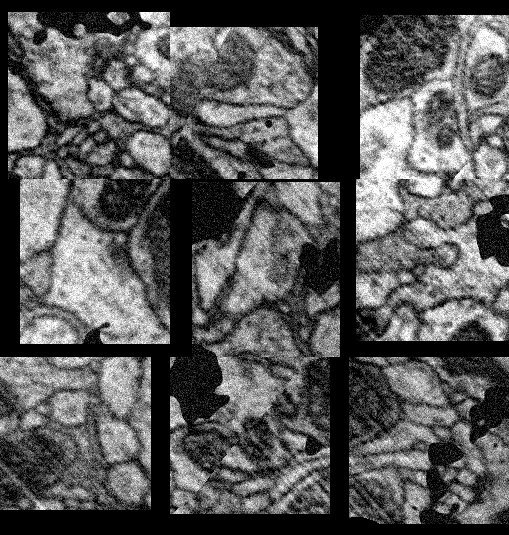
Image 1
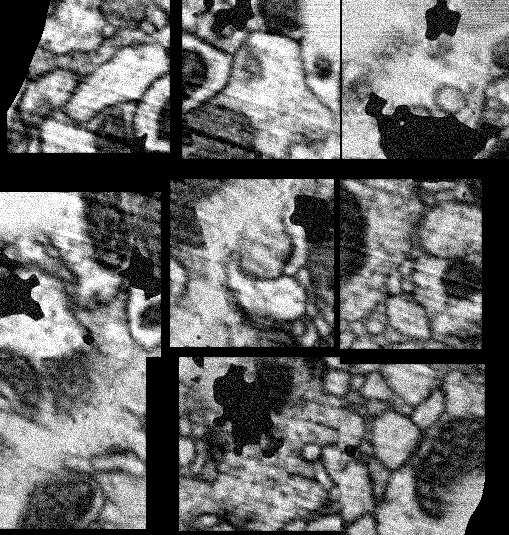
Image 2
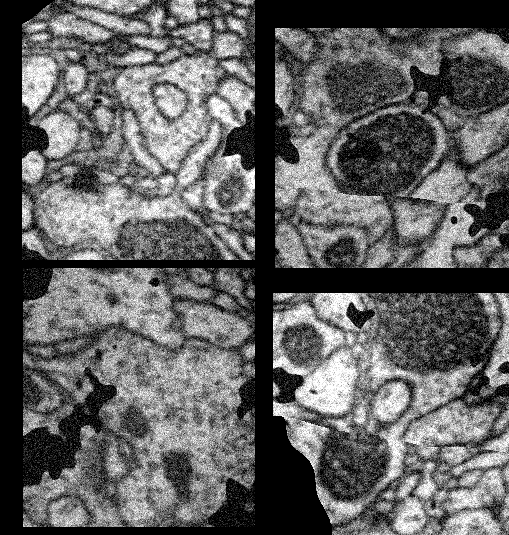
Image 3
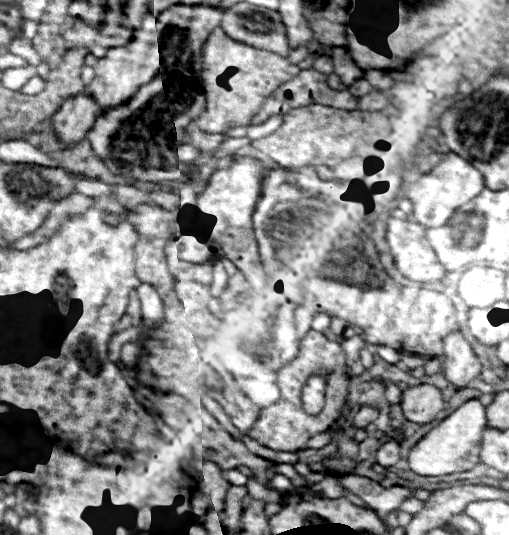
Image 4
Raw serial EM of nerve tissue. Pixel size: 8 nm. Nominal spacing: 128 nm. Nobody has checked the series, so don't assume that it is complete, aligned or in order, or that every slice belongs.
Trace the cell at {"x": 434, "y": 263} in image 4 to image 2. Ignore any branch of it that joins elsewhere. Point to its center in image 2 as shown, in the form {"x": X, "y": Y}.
{"x": 405, "y": 313}

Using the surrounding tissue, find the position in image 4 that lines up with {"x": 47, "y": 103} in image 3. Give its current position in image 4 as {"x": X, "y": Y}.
{"x": 426, "y": 430}

